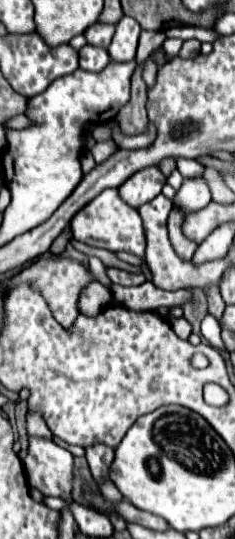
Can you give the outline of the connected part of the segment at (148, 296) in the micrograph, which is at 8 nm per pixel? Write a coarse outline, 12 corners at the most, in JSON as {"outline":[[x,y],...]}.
{"outline":[[152,283],[112,289],[120,305],[134,311],[192,303],[182,291]]}

